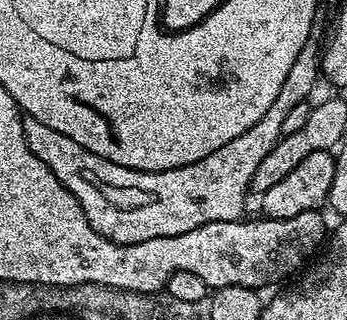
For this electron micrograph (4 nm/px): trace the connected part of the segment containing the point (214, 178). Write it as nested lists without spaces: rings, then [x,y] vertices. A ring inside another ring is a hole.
[[[309,40],[305,48],[297,52],[297,60],[293,60],[293,68],[289,68],[289,76],[285,76],[285,84],[281,84],[281,92],[277,92],[277,100],[273,100],[269,112],[265,112],[249,132],[241,132],[241,136],[229,140],[225,148],[217,148],[217,152],[176,170],[154,174],[121,168],[121,164],[113,164],[89,152],[89,148],[81,148],[77,140],[61,136],[61,132],[49,128],[49,124],[41,124],[36,118],[23,119],[25,144],[29,144],[29,152],[33,152],[33,156],[37,156],[37,160],[49,167],[53,176],[73,192],[95,231],[118,246],[130,248],[154,238],[193,232],[193,228],[201,228],[206,222],[233,222],[244,217],[243,205],[247,202],[257,164],[273,152],[283,137],[281,123],[289,108],[312,97],[315,78],[317,82],[321,74],[320,57],[320,47],[315,47],[315,42]]]

